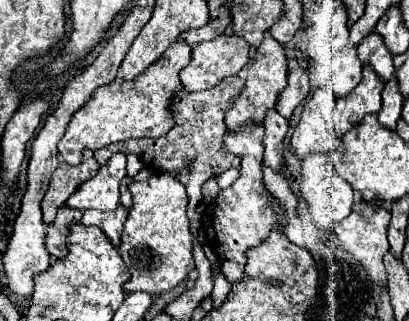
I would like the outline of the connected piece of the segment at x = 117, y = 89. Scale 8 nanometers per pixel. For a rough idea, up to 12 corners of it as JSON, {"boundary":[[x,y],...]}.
{"boundary":[[174,41],[134,81],[100,87],[74,113],[58,151],[162,137],[190,47]]}

